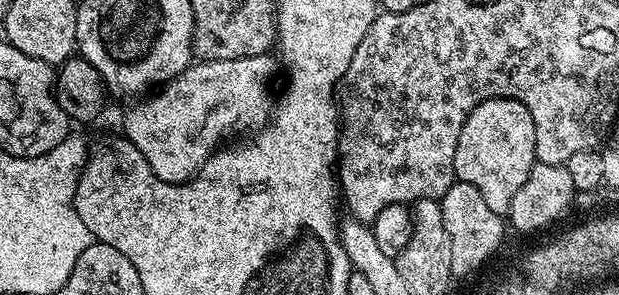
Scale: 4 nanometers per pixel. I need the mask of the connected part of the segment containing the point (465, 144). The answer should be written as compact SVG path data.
M489 99L468 113L464 129L460 129L460 141L456 141L454 177L459 183L476 185L480 197L492 213L505 216L512 205L512 197L528 181L528 173L536 162L536 129L532 113L524 109L518 99Z

